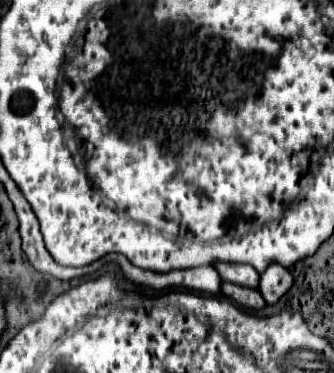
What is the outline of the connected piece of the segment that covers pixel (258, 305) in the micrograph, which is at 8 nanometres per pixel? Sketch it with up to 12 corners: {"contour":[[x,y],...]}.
{"contour":[[222,282],[222,294],[244,308],[262,310],[262,294],[252,288]]}

